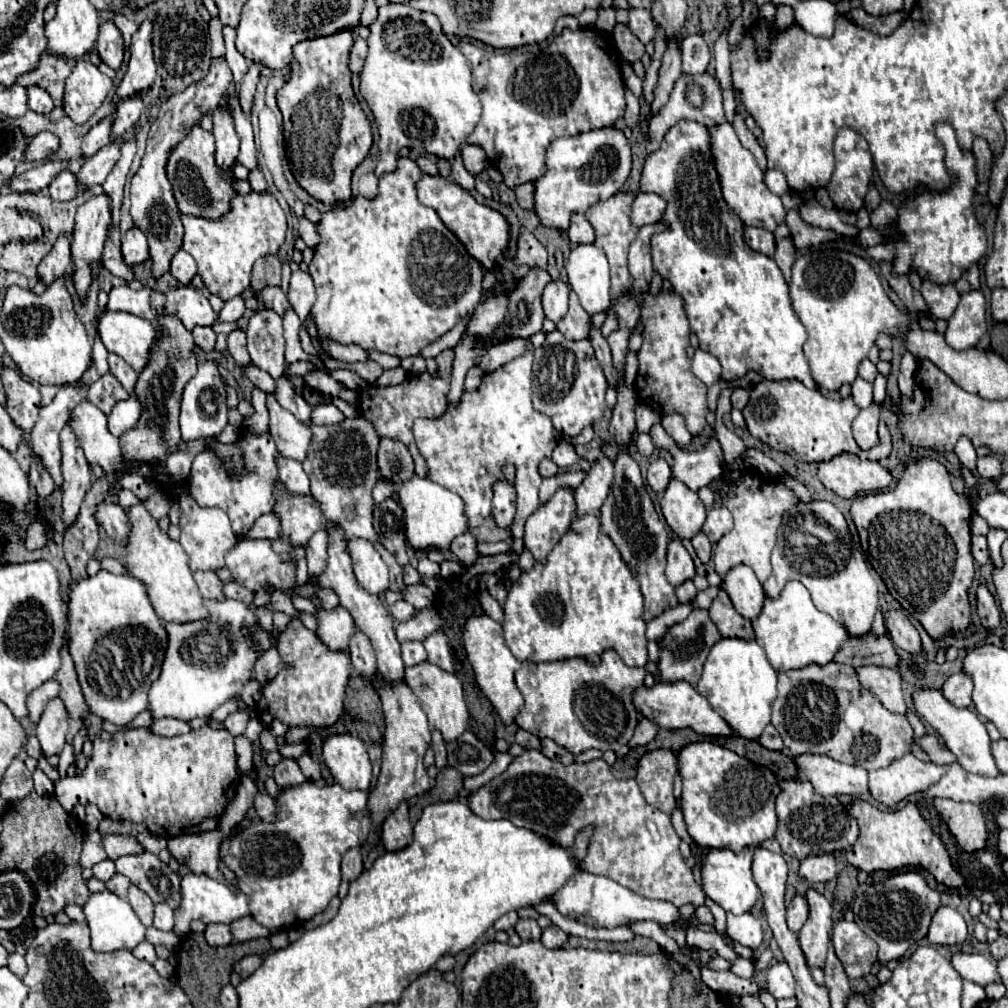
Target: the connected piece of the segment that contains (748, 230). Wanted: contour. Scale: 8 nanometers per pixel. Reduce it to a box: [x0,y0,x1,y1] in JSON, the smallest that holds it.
[744,227,776,257]

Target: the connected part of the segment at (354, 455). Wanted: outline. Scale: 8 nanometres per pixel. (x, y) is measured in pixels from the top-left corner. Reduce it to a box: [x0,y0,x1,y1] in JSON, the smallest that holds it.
[276,377,380,543]

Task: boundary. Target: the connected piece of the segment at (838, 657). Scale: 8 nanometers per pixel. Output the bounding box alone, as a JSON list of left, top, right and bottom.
[834,633,900,669]

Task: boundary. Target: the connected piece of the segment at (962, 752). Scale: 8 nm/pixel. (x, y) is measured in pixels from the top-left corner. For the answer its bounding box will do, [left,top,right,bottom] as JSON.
[914,689,1000,777]

